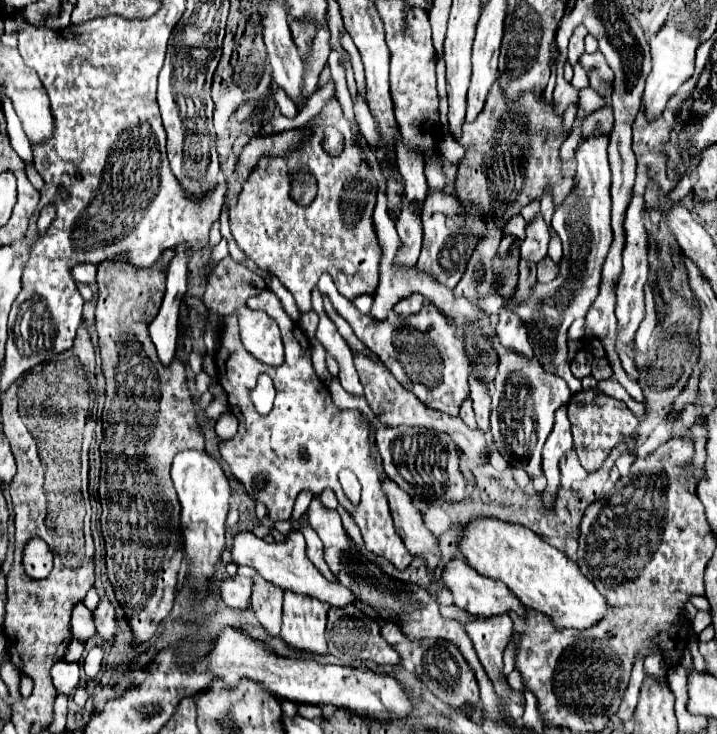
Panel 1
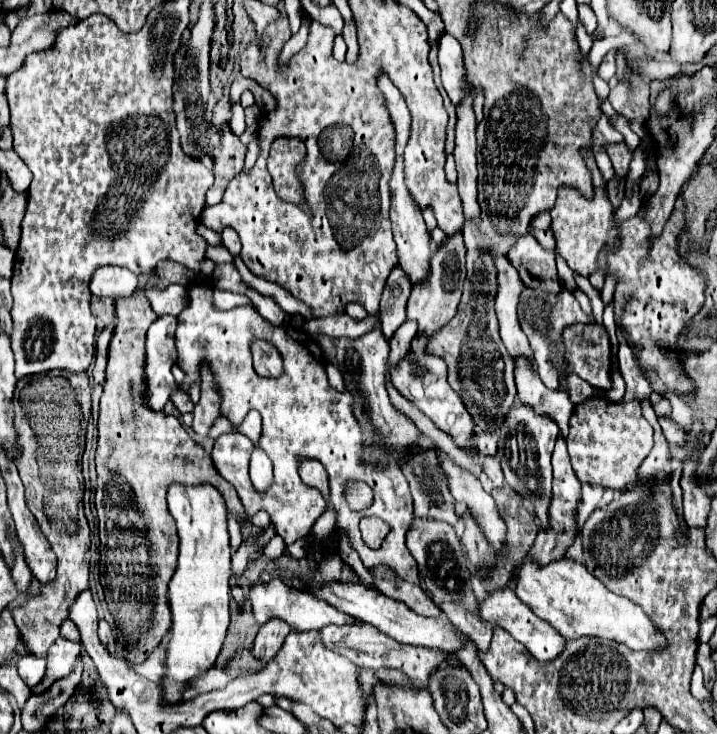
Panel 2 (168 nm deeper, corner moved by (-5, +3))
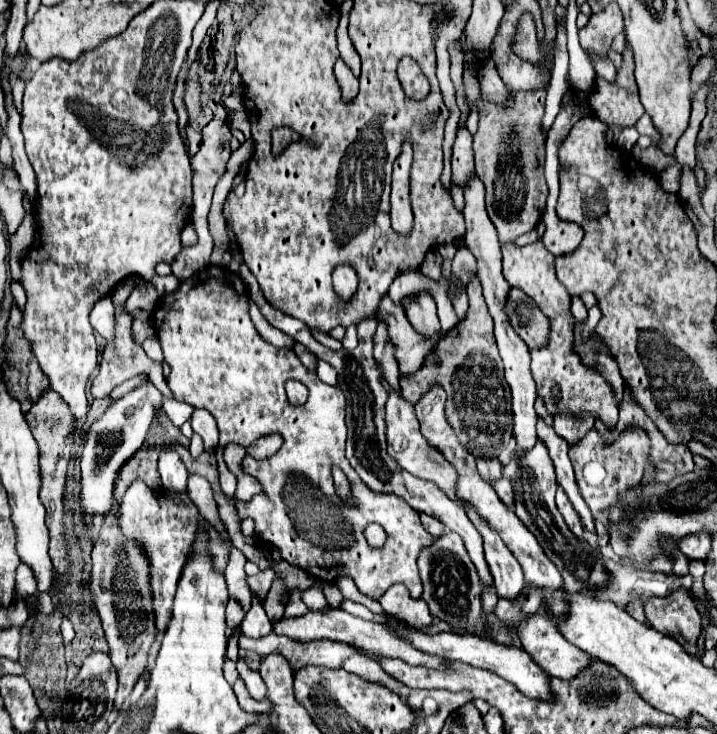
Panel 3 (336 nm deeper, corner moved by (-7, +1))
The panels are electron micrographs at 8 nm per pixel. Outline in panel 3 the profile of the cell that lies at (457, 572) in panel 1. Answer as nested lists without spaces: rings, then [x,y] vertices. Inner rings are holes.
[[[540,613],[532,615],[528,621],[522,621],[522,625],[520,625],[520,641],[522,641],[522,647],[530,653],[530,657],[540,661],[540,665],[544,665],[544,669],[548,669],[548,673],[552,673],[552,677],[570,681],[570,679],[578,677],[584,669],[588,669],[592,665],[592,657],[588,657],[576,645],[568,643],[564,639],[564,635],[556,629],[556,625],[552,621],[548,621]]]

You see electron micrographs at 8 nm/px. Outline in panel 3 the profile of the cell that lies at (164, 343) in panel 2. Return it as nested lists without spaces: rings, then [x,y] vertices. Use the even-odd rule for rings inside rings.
[[[144,383],[130,391],[126,397],[108,407],[102,419],[94,421],[86,431],[86,443],[80,453],[80,509],[84,515],[84,525],[92,525],[96,515],[106,515],[114,501],[114,485],[122,465],[144,445],[148,427],[154,421],[156,411],[162,407],[162,393],[152,385]]]

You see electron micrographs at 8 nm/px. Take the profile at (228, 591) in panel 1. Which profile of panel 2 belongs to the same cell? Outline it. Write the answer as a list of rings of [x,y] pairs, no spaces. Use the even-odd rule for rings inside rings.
[[[272,579],[270,583],[252,583],[250,585],[250,591],[248,591],[248,601],[252,603],[252,611],[254,611],[254,617],[258,623],[266,623],[268,619],[272,617],[280,617],[284,619],[286,623],[290,623],[292,629],[296,631],[310,631],[310,629],[322,629],[330,623],[334,625],[346,625],[352,621],[350,615],[330,607],[328,603],[322,603],[320,599],[312,599],[310,593],[304,593],[304,591],[298,591],[294,587],[288,587],[282,579]]]

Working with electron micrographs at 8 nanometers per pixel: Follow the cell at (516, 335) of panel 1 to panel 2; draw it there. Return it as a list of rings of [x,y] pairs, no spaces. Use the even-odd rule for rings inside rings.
[[[528,357],[514,359],[514,379],[518,399],[522,403],[530,403],[536,411],[546,411],[552,415],[560,427],[560,433],[568,435],[568,419],[574,409],[568,393],[562,389],[548,389],[532,369],[532,361]]]

